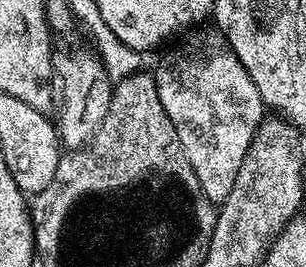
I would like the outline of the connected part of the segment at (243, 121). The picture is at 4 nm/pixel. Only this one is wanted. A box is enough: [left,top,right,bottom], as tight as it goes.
[154,28,266,204]

